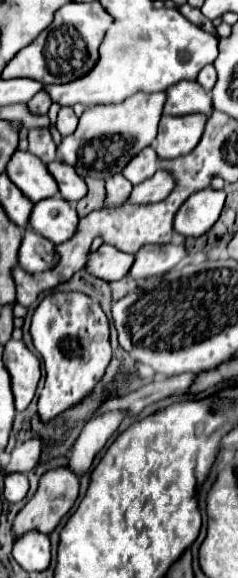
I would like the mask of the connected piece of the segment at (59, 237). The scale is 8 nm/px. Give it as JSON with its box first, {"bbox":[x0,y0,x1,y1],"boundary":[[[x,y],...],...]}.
{"bbox":[29,197,79,245],"boundary":[[[51,197],[37,203],[29,219],[29,227],[39,231],[55,245],[65,243],[65,239],[71,239],[77,233],[77,223],[79,215],[75,207],[61,197]]]}

